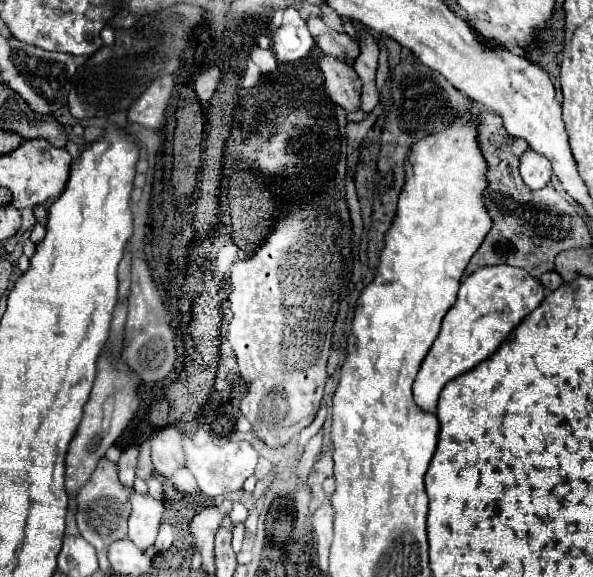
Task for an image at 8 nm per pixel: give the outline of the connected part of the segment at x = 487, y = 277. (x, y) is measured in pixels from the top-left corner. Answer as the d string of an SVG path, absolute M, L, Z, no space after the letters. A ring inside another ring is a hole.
M508 264L484 266L464 278L460 284L458 300L442 320L438 338L426 354L418 376L414 380L414 402L428 412L436 410L440 390L450 378L456 378L482 360L492 356L508 334L526 318L544 298L544 286L526 270Z

